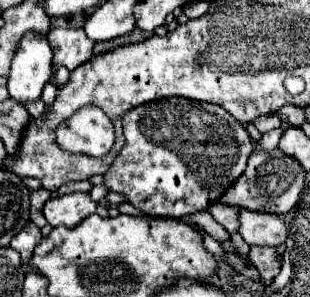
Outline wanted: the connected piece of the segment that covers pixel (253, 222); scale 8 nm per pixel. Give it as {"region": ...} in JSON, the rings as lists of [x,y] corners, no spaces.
{"region":[[[239,211],[239,235],[253,245],[277,247],[287,239],[287,227],[281,217],[257,211]]]}

